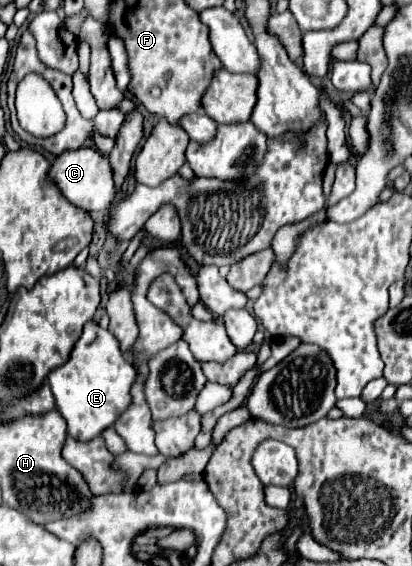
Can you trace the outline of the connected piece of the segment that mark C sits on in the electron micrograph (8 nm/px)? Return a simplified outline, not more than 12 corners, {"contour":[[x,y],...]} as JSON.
{"contour":[[62,151],[48,177],[76,207],[98,213],[114,199],[108,155]]}

